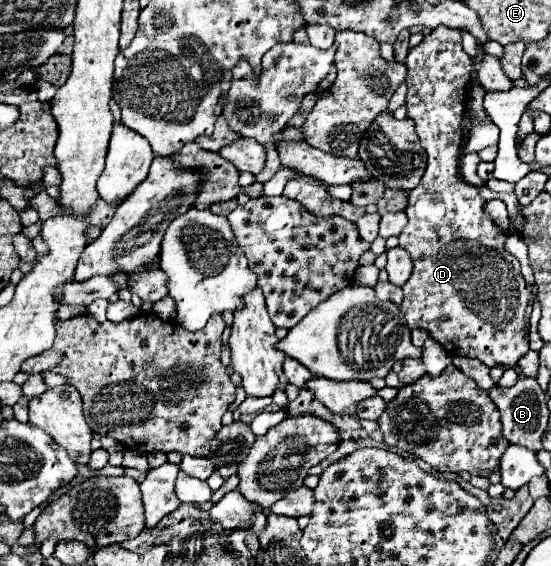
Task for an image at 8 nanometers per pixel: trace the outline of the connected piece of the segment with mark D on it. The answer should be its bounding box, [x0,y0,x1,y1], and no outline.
[400,26,534,368]

